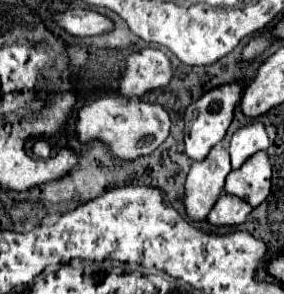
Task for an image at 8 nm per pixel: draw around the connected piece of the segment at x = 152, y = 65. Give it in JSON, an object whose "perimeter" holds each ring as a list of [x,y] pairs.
{"perimeter":[[[143,48],[127,58],[119,92],[127,98],[143,96],[153,88],[163,88],[173,78],[173,66],[165,52],[157,48]]]}

